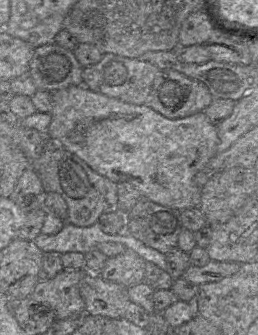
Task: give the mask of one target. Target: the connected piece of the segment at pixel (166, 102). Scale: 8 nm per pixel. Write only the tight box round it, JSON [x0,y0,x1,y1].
[146,69,213,119]

